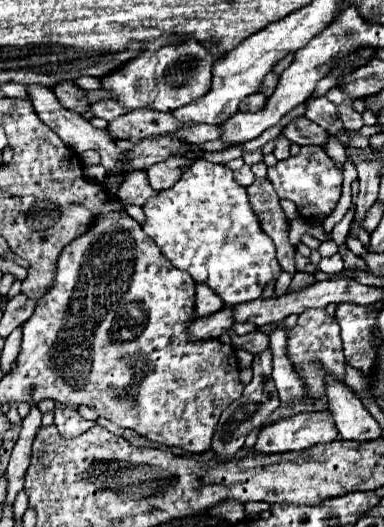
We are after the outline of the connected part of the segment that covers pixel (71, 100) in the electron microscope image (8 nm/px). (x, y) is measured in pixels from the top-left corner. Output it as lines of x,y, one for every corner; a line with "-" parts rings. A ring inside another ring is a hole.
61,82
61,84
55,84
51,90
53,90
53,94
57,96
57,100
61,102
63,108
67,108
67,110
71,110
71,112
77,112
77,114
87,112
89,100
87,100
87,96
83,94
83,90
77,88
75,84
71,84
71,82

